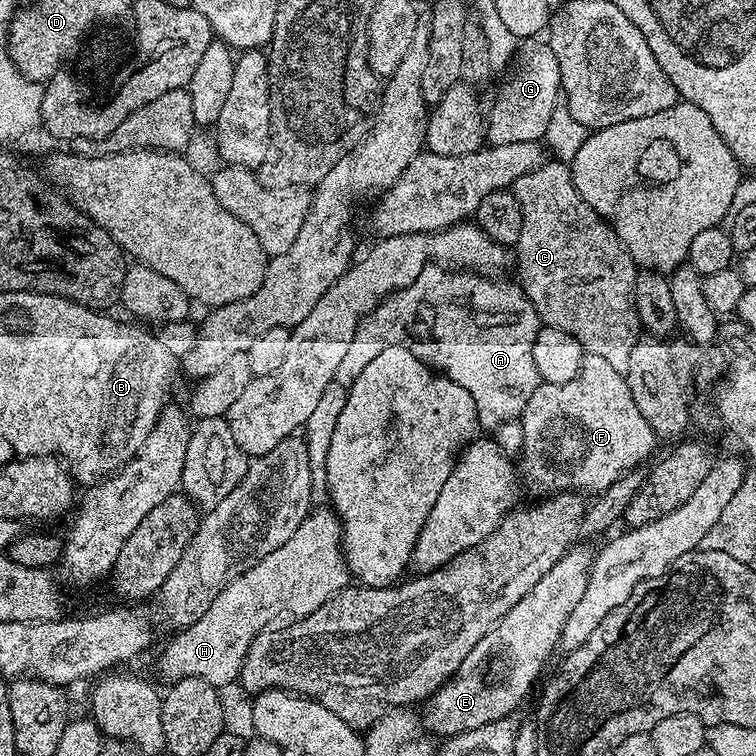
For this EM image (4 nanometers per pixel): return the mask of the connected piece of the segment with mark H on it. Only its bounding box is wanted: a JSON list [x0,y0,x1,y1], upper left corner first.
[160,506,350,690]

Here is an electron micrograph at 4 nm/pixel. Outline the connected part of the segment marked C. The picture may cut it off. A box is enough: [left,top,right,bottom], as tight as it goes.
[510,162,642,373]

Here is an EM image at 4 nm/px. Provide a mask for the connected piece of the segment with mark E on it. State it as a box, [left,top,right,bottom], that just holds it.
[422,542,593,738]

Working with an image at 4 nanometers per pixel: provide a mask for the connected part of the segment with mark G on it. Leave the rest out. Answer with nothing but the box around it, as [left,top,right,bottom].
[486,37,561,145]

